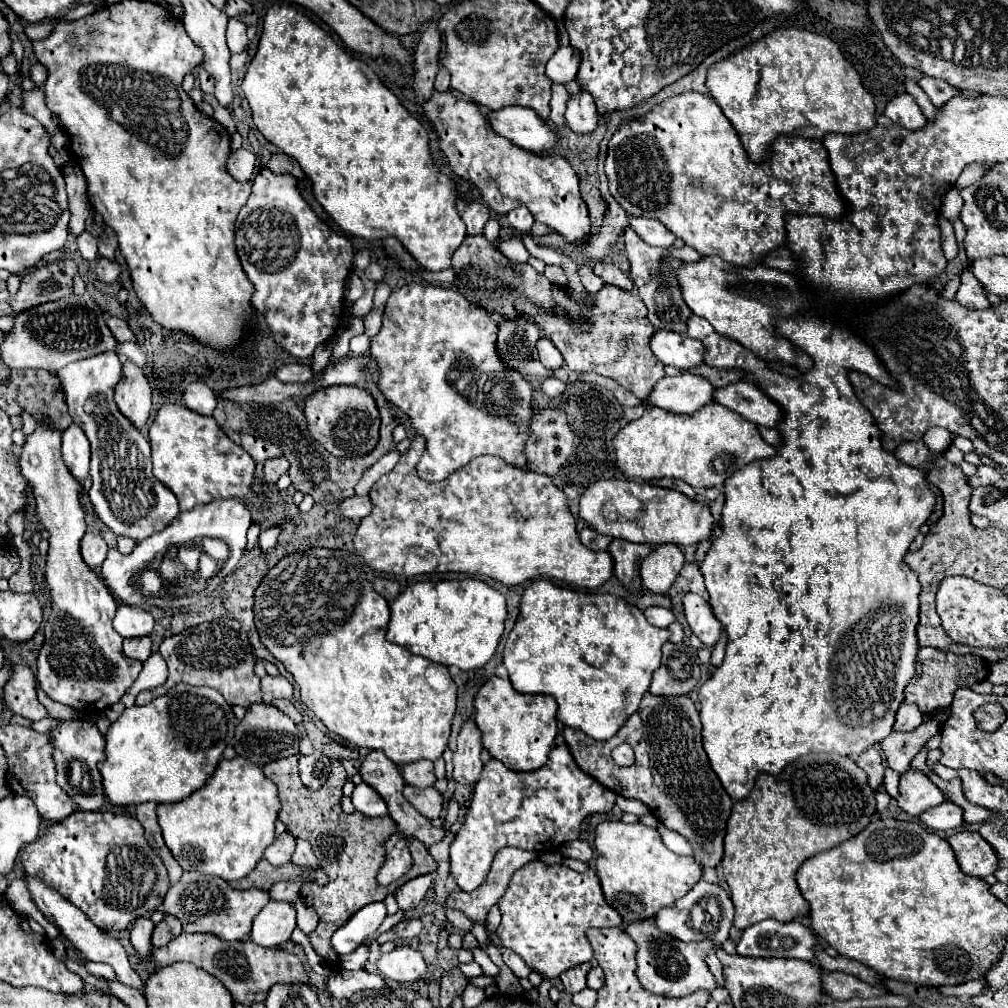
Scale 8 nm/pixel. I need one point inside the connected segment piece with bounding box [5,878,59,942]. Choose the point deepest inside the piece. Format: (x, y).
(17, 894)

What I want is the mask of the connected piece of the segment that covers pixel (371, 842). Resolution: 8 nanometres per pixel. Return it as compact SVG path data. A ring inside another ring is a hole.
M289 756L283 760L275 760L263 766L263 772L273 780L279 788L279 800L281 800L281 814L279 820L285 824L301 824L301 838L307 840L313 846L315 856L321 860L323 870L329 876L327 886L317 886L317 884L303 884L301 888L301 898L315 906L319 914L319 926L315 932L309 934L309 940L315 948L315 952L331 966L337 968L339 956L331 950L331 934L343 926L357 910L371 902L385 900L389 892L395 892L401 882L407 882L415 876L429 874L437 868L437 862L431 858L427 848L413 840L411 842L411 854L413 854L413 868L397 882L389 886L379 886L375 876L379 868L383 866L385 860L385 842L387 838L395 832L395 822L389 816L381 818L367 818L363 814L345 814L341 810L342 787L347 780L345 768L341 766L339 760L331 760L331 773L329 782L323 785L319 792L313 792L303 786L299 780L299 770L297 770L297 756Z

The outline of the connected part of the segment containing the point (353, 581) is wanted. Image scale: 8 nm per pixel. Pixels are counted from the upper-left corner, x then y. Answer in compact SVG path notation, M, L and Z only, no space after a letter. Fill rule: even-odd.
M313 548L281 558L255 590L255 628L263 646L293 674L305 706L329 732L353 746L383 750L395 764L409 764L421 758L437 760L447 748L457 686L447 670L447 690L437 692L427 680L431 660L385 640L389 604L373 590L359 562L363 560L353 552L327 548Z

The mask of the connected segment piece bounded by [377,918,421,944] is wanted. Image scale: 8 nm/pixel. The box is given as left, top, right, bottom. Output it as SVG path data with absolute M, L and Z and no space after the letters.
M413 918L413 920L403 920L403 922L399 922L395 928L391 928L389 932L385 932L385 934L381 934L379 938L377 938L377 942L379 944L383 944L383 942L387 942L387 940L401 940L401 942L405 942L405 940L411 940L411 938L415 938L417 934L421 932L421 920L417 920L417 918Z

